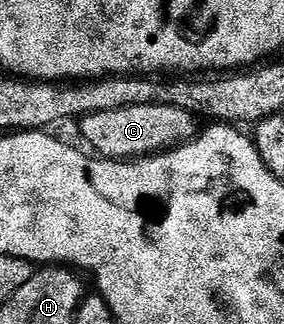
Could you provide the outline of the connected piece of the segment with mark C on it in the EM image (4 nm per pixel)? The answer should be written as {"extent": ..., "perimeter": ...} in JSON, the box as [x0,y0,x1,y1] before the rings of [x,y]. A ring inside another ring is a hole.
{"extent":[81,105,196,161],"perimeter":[[[152,105],[146,107],[120,107],[116,111],[90,113],[81,118],[82,137],[91,145],[99,158],[111,161],[129,161],[140,157],[153,157],[167,149],[186,145],[196,135],[195,114],[180,111],[180,107]]]}

